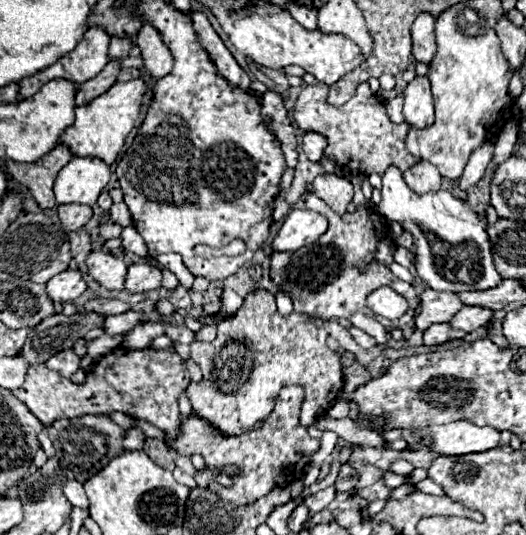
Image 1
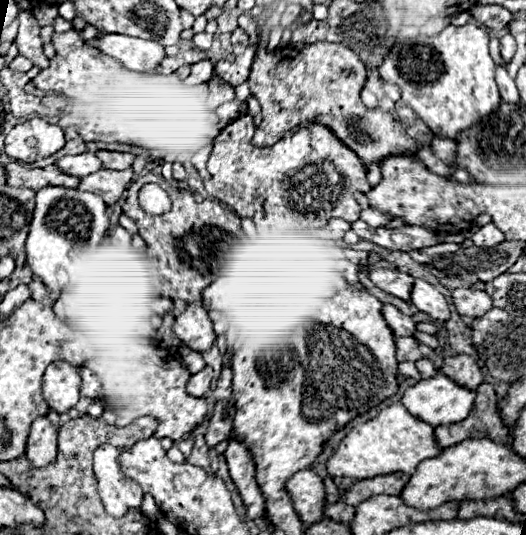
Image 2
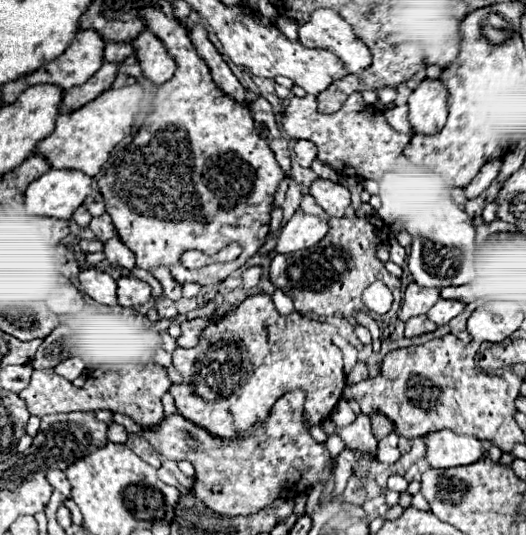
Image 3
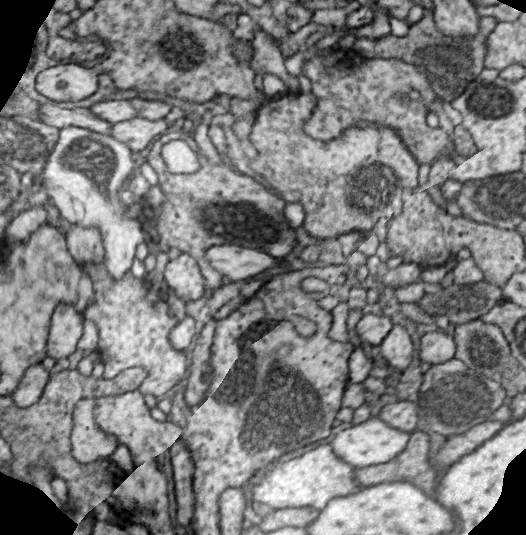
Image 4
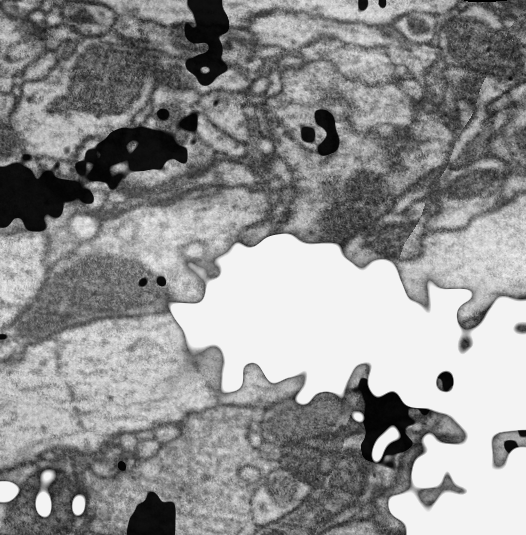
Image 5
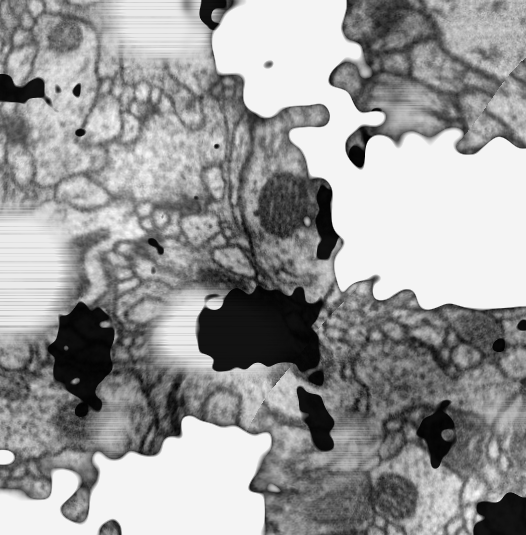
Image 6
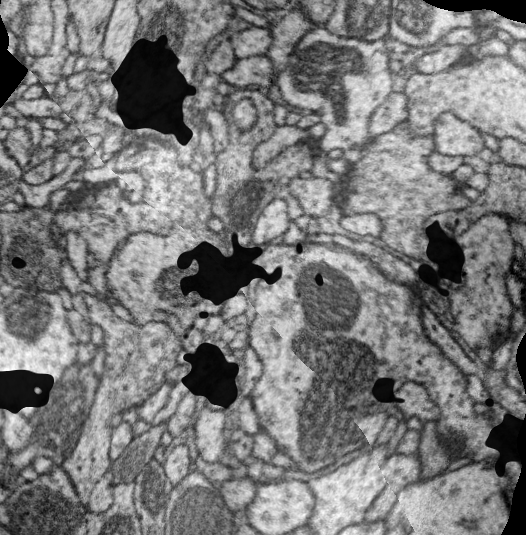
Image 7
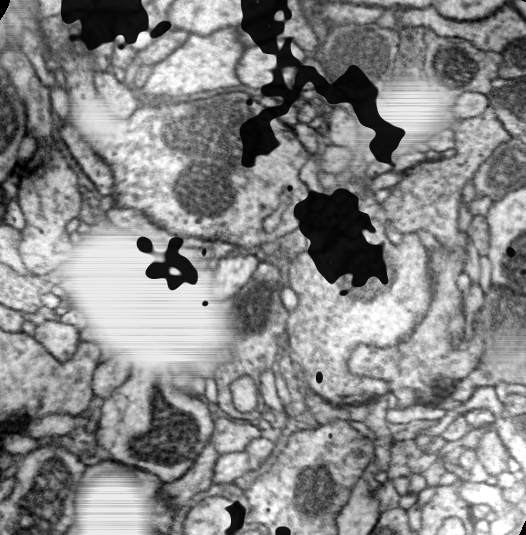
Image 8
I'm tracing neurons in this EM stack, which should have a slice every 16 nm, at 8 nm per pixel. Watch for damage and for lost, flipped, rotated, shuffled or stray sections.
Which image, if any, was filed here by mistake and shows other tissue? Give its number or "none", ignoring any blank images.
5

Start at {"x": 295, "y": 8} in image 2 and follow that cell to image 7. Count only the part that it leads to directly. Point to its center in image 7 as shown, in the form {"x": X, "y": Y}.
{"x": 37, "y": 175}

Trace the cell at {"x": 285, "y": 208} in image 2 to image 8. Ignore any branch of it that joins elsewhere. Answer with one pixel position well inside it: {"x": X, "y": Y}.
{"x": 366, "y": 291}

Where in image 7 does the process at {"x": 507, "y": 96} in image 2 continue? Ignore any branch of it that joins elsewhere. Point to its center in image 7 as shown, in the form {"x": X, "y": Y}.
{"x": 13, "y": 433}

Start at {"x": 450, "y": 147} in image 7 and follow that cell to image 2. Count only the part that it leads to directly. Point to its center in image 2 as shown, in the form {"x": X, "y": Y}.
{"x": 61, "y": 386}

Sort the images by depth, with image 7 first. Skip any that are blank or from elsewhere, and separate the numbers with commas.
7, 6, 8, 1, 4, 3, 2

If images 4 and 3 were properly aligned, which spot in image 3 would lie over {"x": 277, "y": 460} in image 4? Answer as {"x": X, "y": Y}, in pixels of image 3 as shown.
{"x": 132, "y": 133}

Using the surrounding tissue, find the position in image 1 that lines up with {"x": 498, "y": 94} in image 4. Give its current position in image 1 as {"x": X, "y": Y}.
{"x": 157, "y": 517}

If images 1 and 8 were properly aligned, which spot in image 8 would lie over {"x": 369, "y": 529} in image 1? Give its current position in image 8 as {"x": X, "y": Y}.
{"x": 471, "y": 480}

